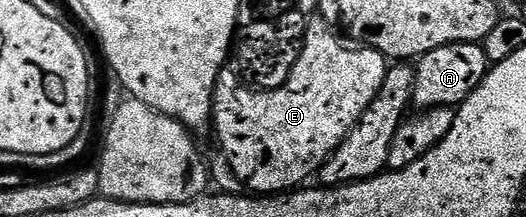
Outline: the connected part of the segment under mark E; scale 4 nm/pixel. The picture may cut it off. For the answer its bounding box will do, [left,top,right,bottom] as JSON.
[213,18,387,197]

